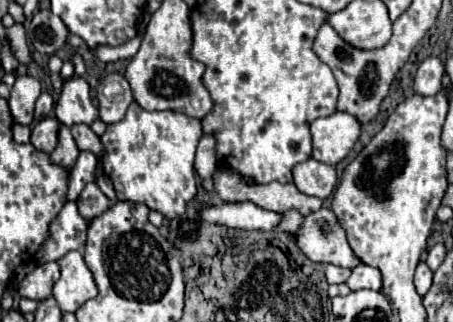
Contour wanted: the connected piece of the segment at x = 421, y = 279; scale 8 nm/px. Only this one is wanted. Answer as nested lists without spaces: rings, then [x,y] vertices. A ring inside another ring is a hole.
[[[424,261],[418,263],[418,267],[416,267],[414,285],[416,285],[416,291],[418,291],[420,295],[424,295],[424,293],[430,289],[430,285],[432,285],[432,271],[430,271],[430,267],[428,267]]]

